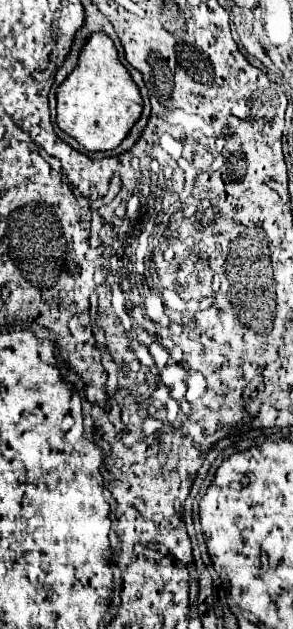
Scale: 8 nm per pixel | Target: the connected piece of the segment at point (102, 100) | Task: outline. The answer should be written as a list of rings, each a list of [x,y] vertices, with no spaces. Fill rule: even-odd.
[[[104,33],[88,35],[74,71],[58,85],[58,127],[88,151],[112,151],[128,135],[142,113],[142,97],[130,73],[118,59],[118,51]]]

